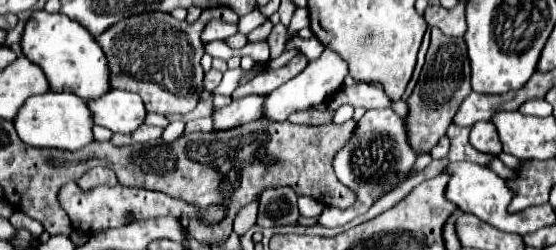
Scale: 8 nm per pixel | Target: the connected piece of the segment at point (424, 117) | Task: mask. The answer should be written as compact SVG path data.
M439 28L431 30L431 46L419 76L419 82L409 96L409 116L405 118L409 128L409 144L415 152L429 152L441 136L445 136L447 126L453 122L459 104L471 94L469 84L469 56L463 38L449 38Z

